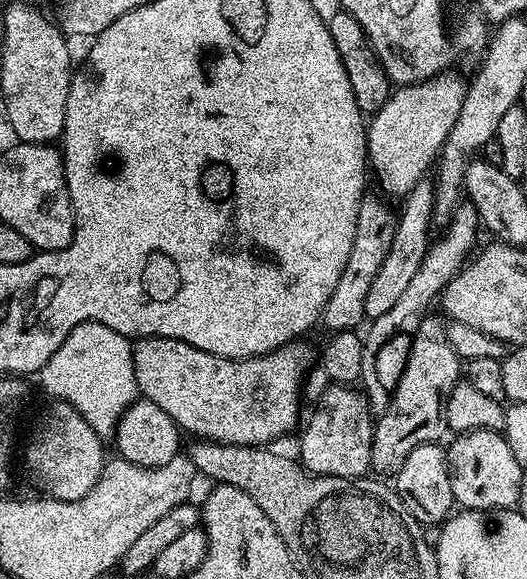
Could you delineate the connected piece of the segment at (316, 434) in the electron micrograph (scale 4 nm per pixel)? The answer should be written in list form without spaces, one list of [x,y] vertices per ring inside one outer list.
[[[334,382],[328,386],[330,388],[321,396],[321,405],[314,410],[301,436],[299,463],[306,473],[314,476],[338,476],[356,480],[364,477],[371,468],[375,416],[369,413],[371,404],[366,400],[364,391]]]

